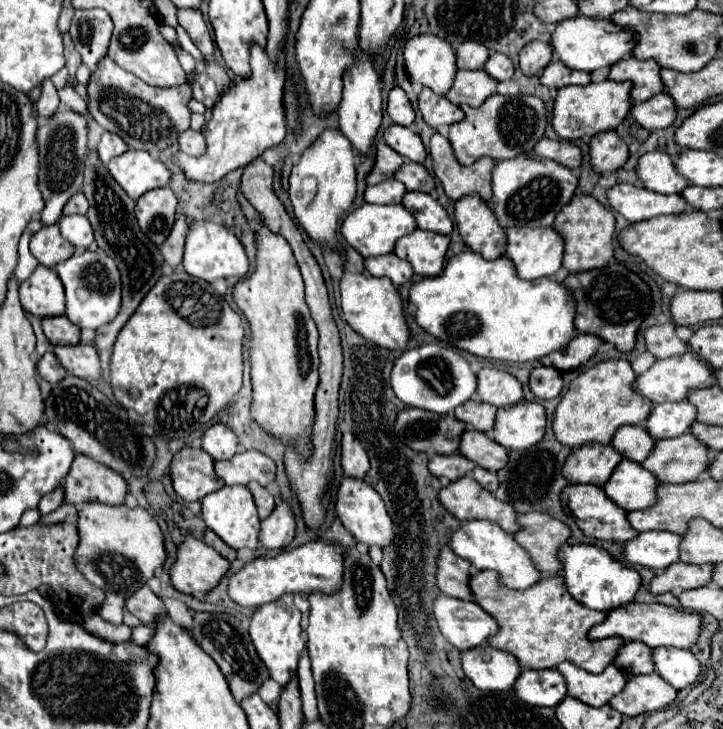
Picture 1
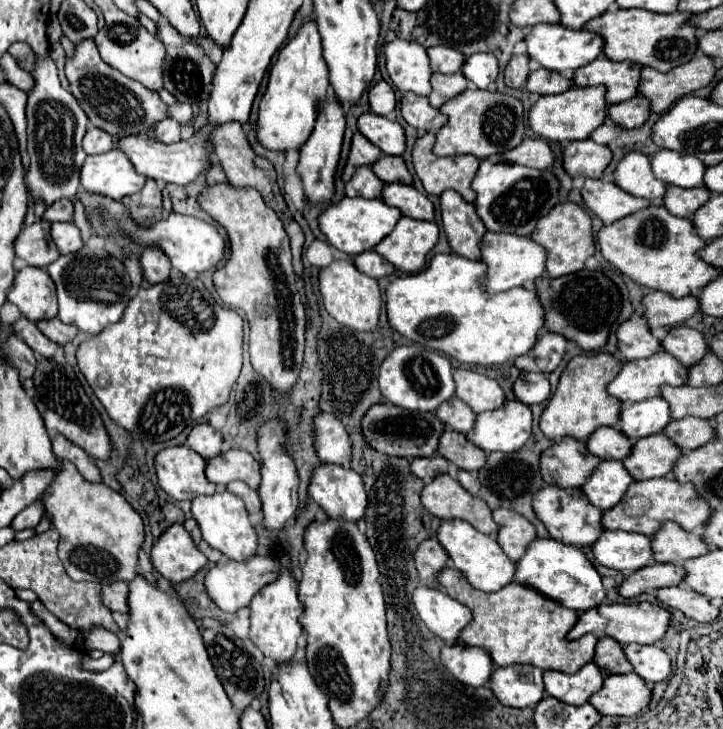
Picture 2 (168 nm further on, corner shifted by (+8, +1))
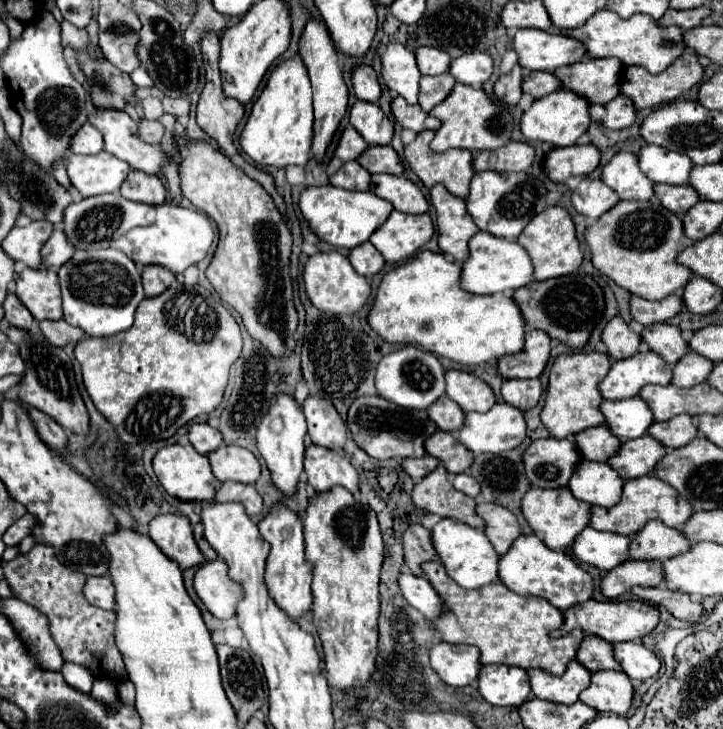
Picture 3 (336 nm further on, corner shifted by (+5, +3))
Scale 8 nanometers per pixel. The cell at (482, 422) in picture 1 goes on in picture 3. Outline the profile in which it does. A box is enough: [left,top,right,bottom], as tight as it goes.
[427,395,465,433]

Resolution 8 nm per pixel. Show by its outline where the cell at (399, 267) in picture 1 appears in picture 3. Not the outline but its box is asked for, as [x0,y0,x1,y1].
[349,243,385,277]

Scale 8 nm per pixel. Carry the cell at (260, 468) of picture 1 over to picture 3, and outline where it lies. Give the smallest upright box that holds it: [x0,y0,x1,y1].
[209,445,261,483]

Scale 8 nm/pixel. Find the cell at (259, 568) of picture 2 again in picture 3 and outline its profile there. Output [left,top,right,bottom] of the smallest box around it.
[193,559,243,619]

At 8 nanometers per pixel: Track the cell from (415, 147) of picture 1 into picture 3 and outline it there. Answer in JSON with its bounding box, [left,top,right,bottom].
[349,101,395,145]

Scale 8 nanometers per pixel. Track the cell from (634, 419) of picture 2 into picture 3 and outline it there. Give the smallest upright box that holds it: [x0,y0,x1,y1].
[601,397,655,441]

